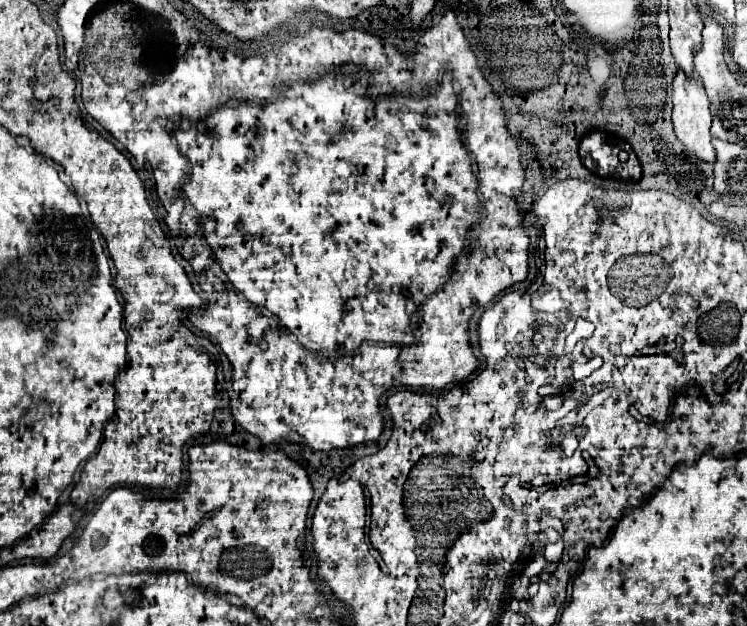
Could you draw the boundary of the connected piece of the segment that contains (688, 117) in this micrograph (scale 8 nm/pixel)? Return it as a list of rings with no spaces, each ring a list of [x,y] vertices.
[[[681,70],[677,72],[673,80],[673,126],[677,138],[683,142],[685,150],[699,160],[707,164],[715,164],[715,148],[711,144],[711,112],[709,112],[709,100],[703,92],[703,84],[697,80],[689,80]]]

